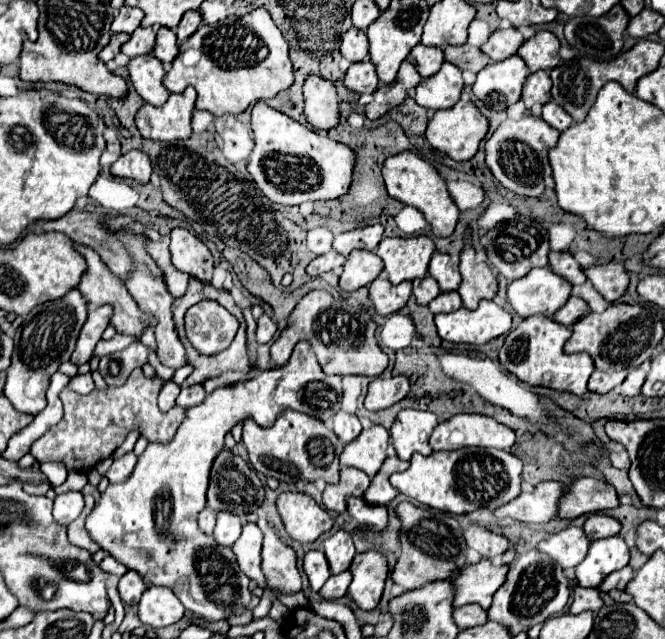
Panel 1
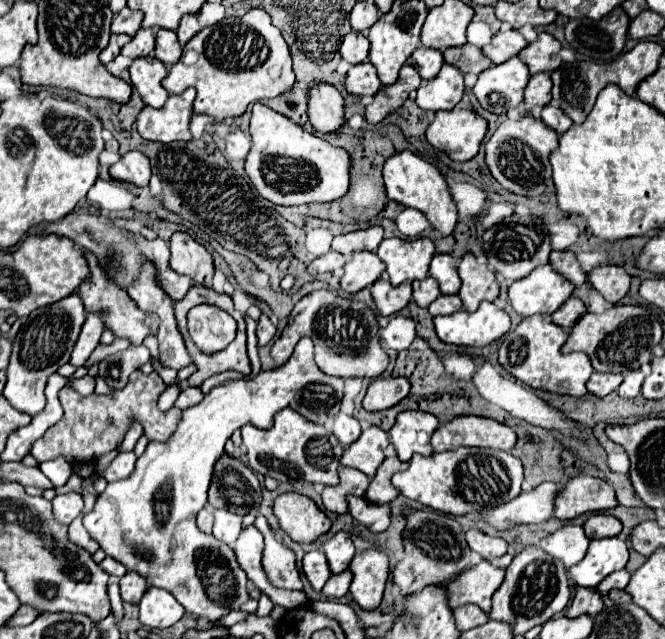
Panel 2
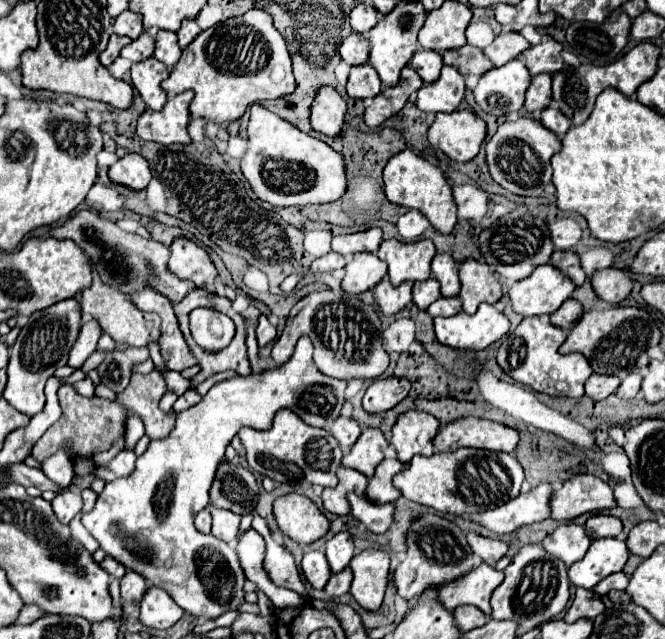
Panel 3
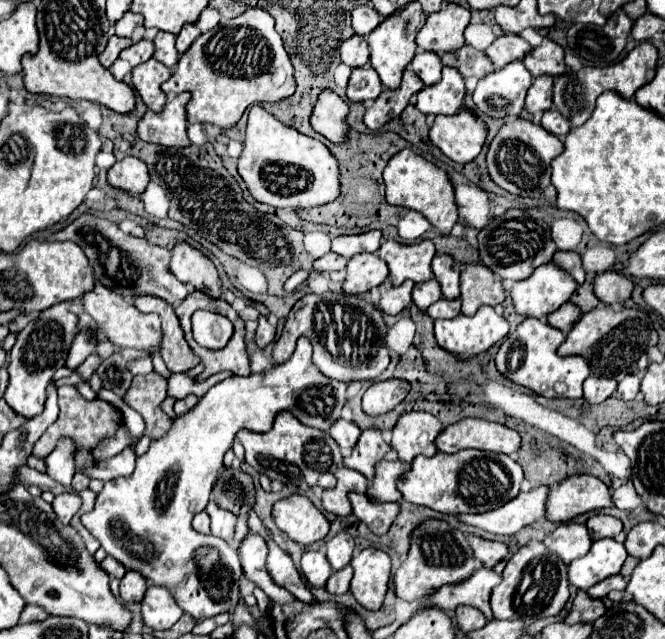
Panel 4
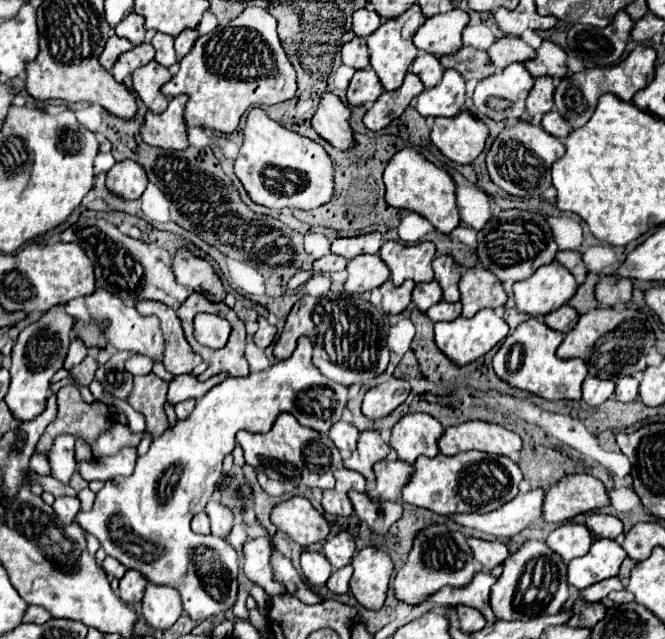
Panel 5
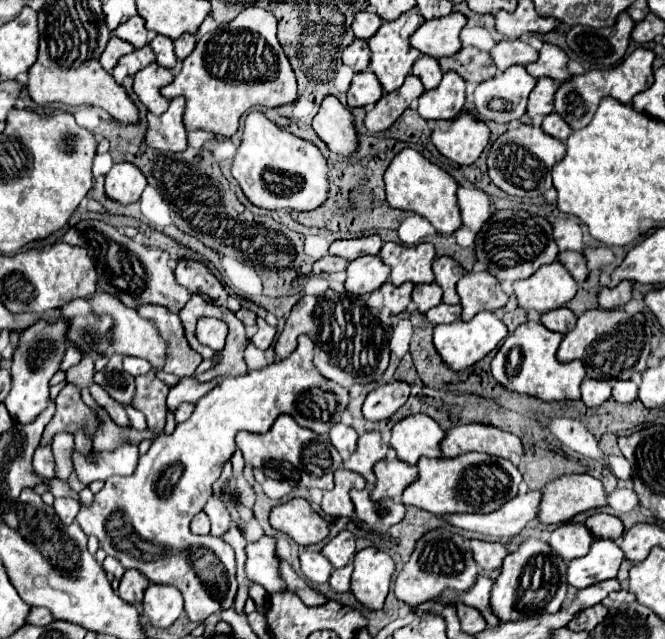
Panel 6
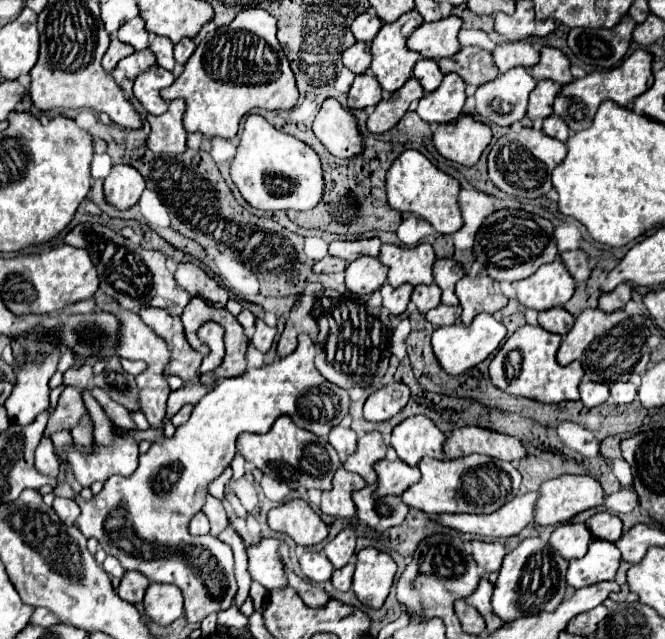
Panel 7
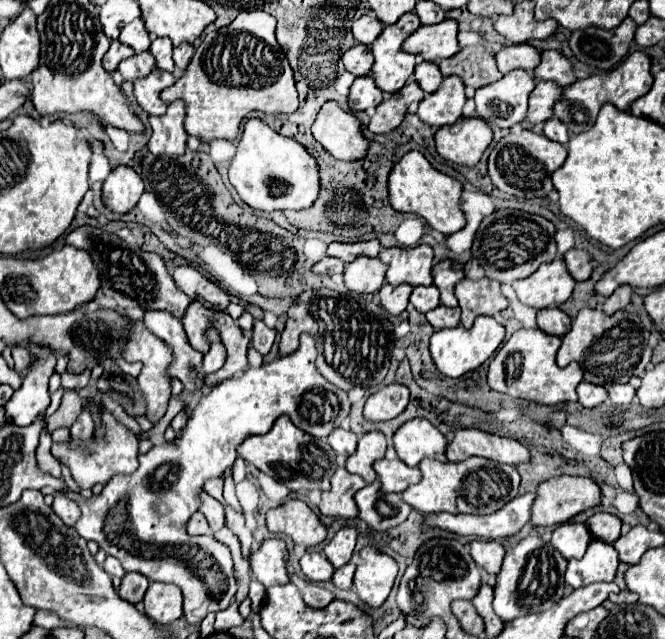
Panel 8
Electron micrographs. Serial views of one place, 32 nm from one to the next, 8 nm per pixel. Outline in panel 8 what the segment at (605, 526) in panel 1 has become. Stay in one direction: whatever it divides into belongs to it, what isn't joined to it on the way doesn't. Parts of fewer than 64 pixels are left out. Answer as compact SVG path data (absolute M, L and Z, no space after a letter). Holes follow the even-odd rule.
M598 512L594 516L588 518L588 530L592 532L594 538L602 540L602 542L616 542L620 538L620 528L622 528L622 522L618 516L614 514L608 514L608 512Z

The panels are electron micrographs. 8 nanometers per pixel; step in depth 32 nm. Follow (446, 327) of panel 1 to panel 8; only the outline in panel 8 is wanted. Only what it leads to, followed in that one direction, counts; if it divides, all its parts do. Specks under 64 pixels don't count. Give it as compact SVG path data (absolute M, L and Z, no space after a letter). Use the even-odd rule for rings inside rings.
M480 316L470 330L466 330L464 326L458 326L458 328L446 328L446 330L434 332L430 338L430 356L438 372L450 378L460 378L476 370L480 364L484 364L494 354L494 350L502 344L502 340L504 340L504 326L500 326L490 316Z

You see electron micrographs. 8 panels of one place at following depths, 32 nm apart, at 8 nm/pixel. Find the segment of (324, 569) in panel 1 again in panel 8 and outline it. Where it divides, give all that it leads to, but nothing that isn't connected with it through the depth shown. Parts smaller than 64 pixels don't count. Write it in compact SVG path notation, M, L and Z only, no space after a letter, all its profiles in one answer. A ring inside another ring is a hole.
M306 552L300 560L300 566L302 566L302 572L306 574L306 578L314 580L314 582L330 580L334 574L334 566L320 552Z

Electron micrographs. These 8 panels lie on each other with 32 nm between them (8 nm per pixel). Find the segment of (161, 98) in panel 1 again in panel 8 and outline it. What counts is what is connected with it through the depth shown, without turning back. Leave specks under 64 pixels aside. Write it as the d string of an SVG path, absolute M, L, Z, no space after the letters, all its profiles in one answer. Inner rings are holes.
M154 68L150 76L140 78L134 82L134 96L140 108L148 114L164 114L166 104L160 100L160 92L174 84L174 76L170 72L164 72L160 68Z

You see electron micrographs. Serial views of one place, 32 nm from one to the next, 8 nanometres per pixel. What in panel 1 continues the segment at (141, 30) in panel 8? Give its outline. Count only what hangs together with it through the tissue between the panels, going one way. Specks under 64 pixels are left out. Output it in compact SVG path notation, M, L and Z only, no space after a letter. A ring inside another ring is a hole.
M122 6L116 12L116 18L112 22L112 32L126 32L132 34L142 22L142 12L140 8L130 8L130 6Z

